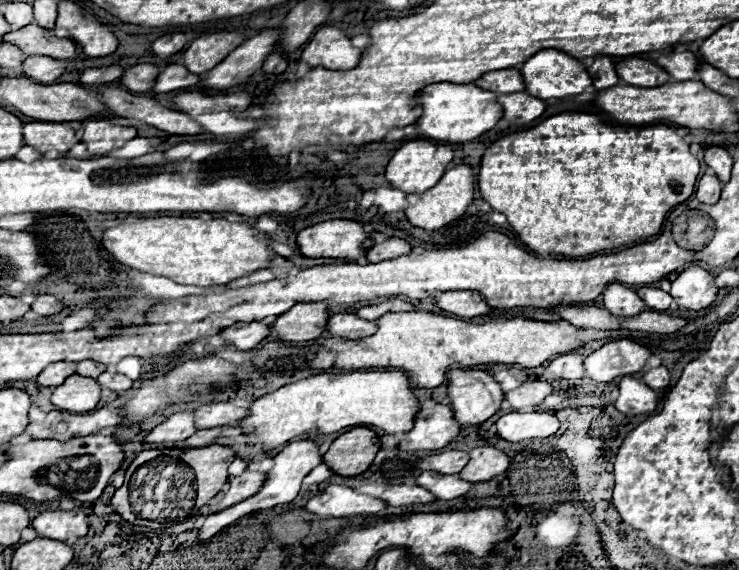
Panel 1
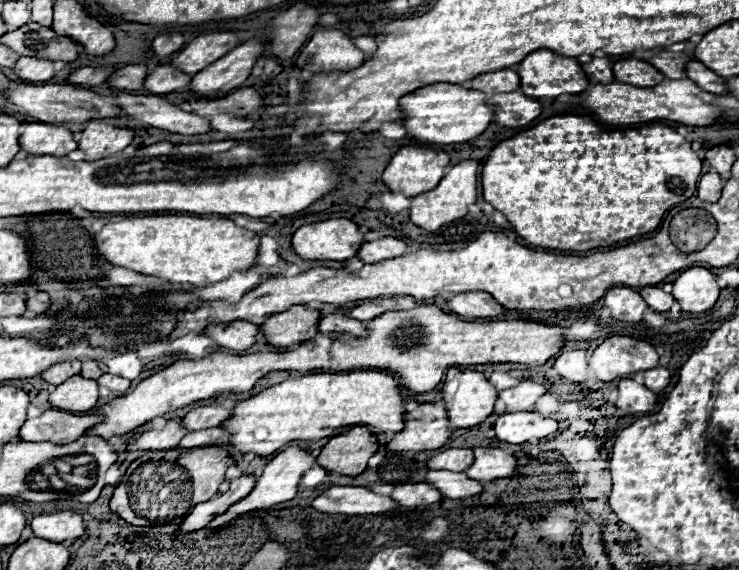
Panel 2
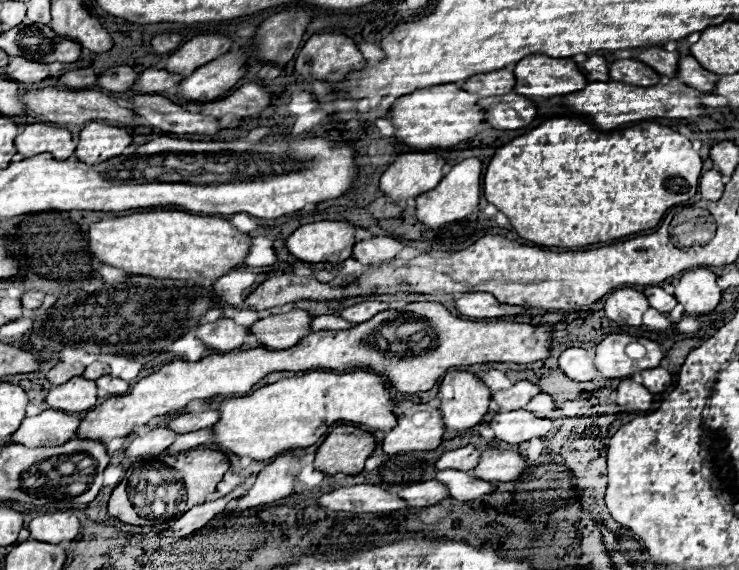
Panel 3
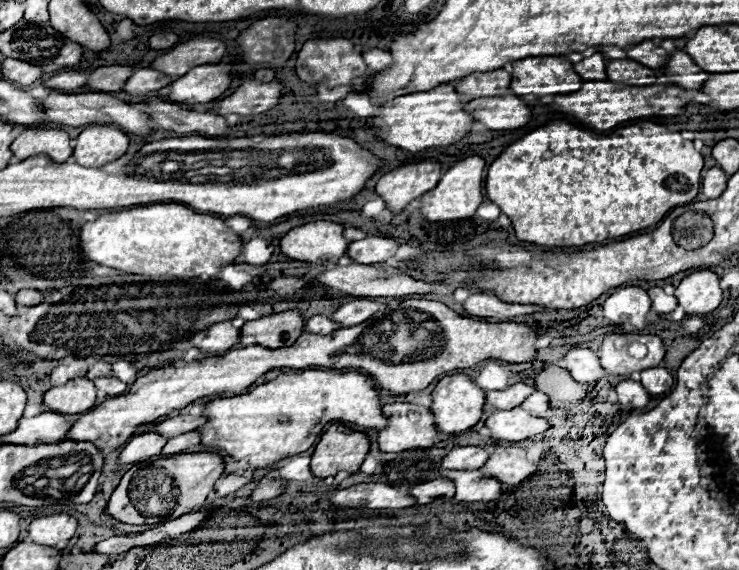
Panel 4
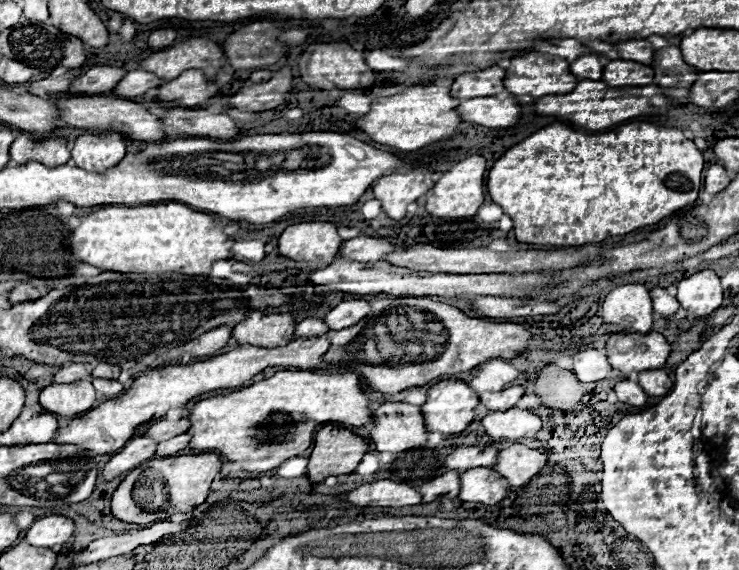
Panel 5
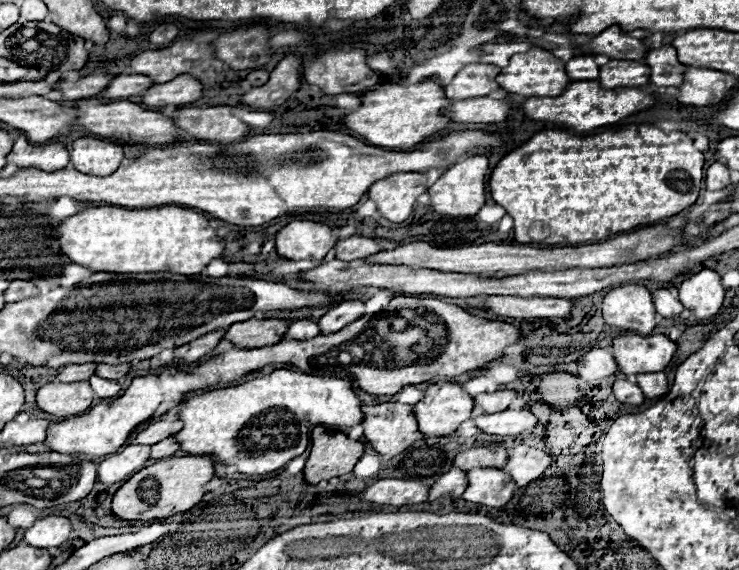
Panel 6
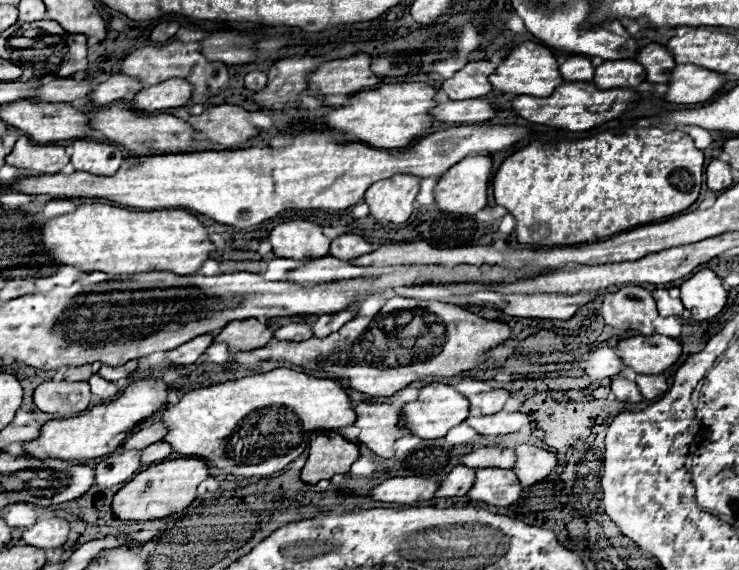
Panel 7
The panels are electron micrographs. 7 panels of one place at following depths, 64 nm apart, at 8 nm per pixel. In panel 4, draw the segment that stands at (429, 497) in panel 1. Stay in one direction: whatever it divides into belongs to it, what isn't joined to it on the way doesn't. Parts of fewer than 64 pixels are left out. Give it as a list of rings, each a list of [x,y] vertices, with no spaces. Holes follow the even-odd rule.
[[[436,478],[436,480],[414,486],[410,490],[410,494],[416,498],[418,504],[430,504],[436,498],[442,498],[442,496],[452,498],[456,494],[456,486],[454,486],[454,482],[450,478]]]

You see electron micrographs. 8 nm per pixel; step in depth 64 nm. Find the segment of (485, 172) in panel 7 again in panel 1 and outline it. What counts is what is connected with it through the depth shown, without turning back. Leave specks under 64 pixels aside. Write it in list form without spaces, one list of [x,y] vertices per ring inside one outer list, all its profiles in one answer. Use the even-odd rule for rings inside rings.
[[[460,164],[454,166],[450,170],[444,172],[444,176],[440,178],[440,182],[422,192],[422,194],[408,194],[408,206],[406,206],[406,218],[410,220],[410,224],[424,228],[424,230],[438,230],[442,226],[446,226],[448,222],[454,222],[456,218],[460,218],[468,204],[474,200],[474,174],[472,174],[472,166],[470,164]]]

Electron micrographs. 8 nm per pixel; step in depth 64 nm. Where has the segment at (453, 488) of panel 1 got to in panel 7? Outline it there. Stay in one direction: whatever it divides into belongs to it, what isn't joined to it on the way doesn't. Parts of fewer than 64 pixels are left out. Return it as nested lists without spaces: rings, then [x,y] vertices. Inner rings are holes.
[[[478,468],[474,488],[468,492],[468,496],[492,506],[510,506],[522,496],[522,486],[514,470]]]

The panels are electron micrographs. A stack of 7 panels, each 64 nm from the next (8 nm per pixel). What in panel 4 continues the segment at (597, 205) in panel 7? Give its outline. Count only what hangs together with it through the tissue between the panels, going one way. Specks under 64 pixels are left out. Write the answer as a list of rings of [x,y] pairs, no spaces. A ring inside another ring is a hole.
[[[556,120],[508,146],[488,168],[486,194],[512,220],[520,240],[540,246],[584,246],[658,224],[668,210],[696,198],[704,160],[690,140],[652,122],[598,132]]]

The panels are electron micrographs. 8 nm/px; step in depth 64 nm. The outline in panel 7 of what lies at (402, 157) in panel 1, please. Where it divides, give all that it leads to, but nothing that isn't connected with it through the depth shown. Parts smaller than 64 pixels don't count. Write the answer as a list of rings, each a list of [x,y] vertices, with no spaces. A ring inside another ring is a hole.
[[[396,174],[382,182],[374,182],[364,194],[364,202],[370,206],[370,218],[376,222],[402,224],[414,210],[414,198],[420,188],[420,178]]]

